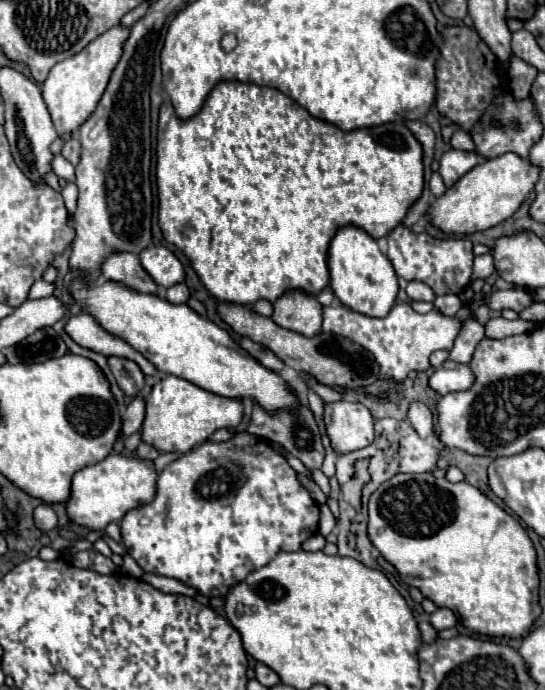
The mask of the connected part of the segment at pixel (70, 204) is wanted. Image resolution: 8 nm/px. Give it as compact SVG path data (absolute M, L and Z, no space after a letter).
M67 183L67 187L61 191L61 195L63 195L63 199L65 199L65 207L67 207L69 215L71 215L71 213L73 213L73 209L75 209L75 205L77 205L77 185L75 185L75 183Z

